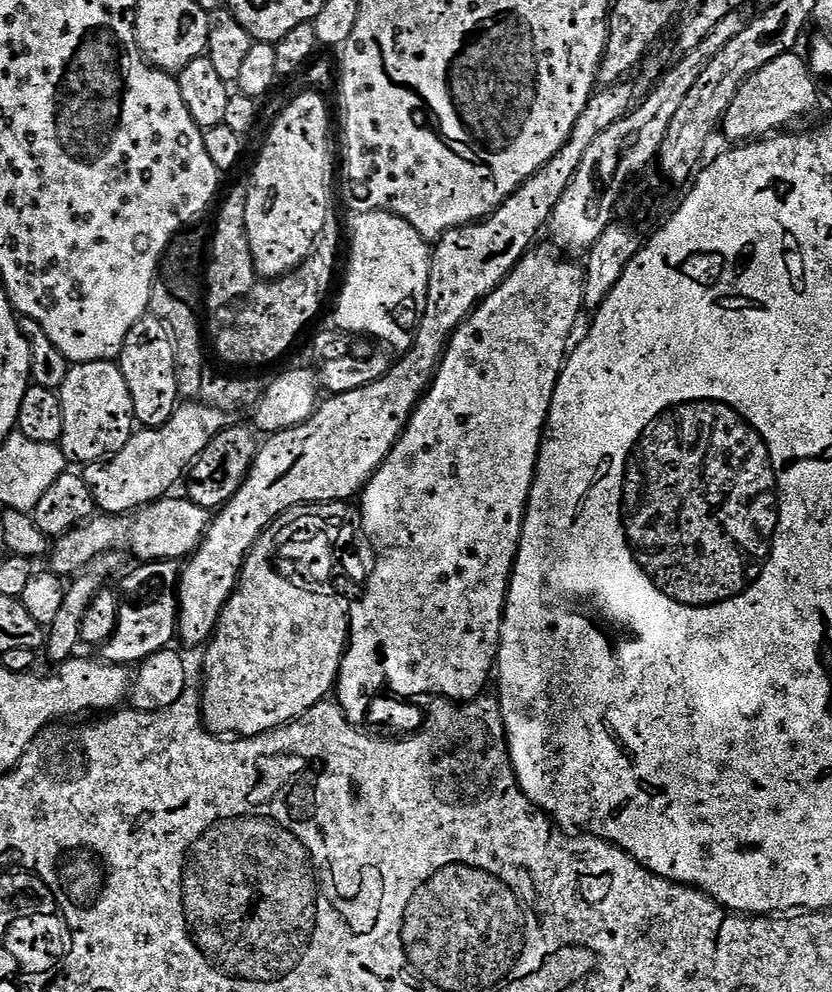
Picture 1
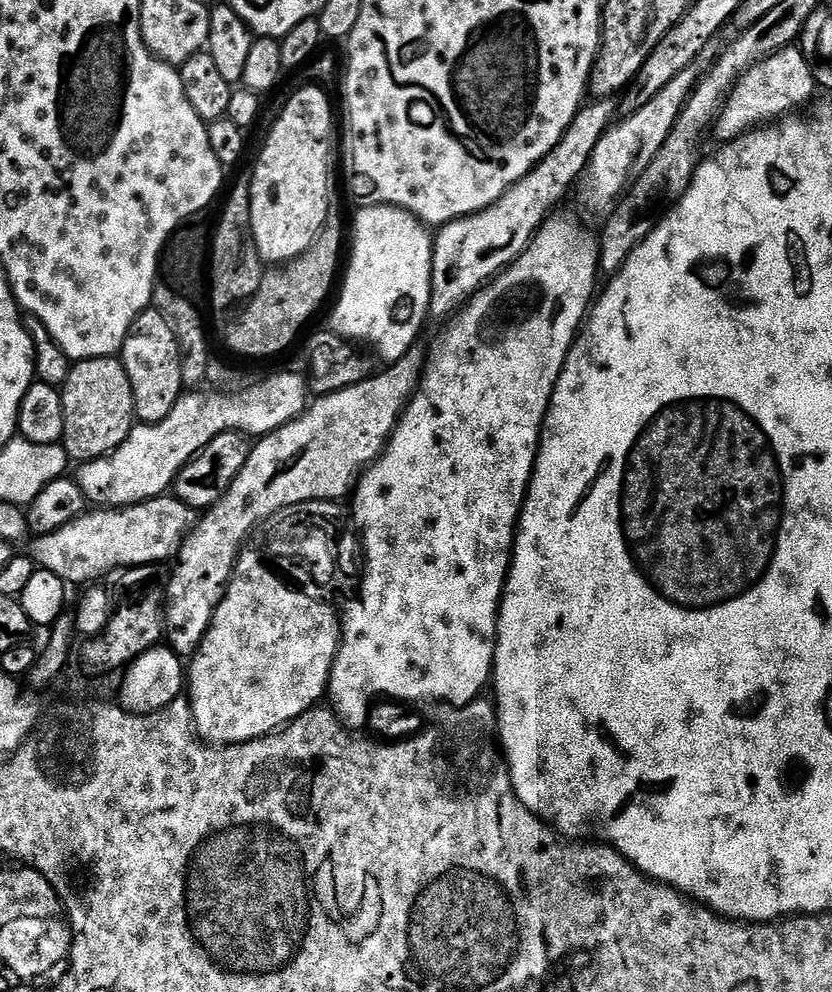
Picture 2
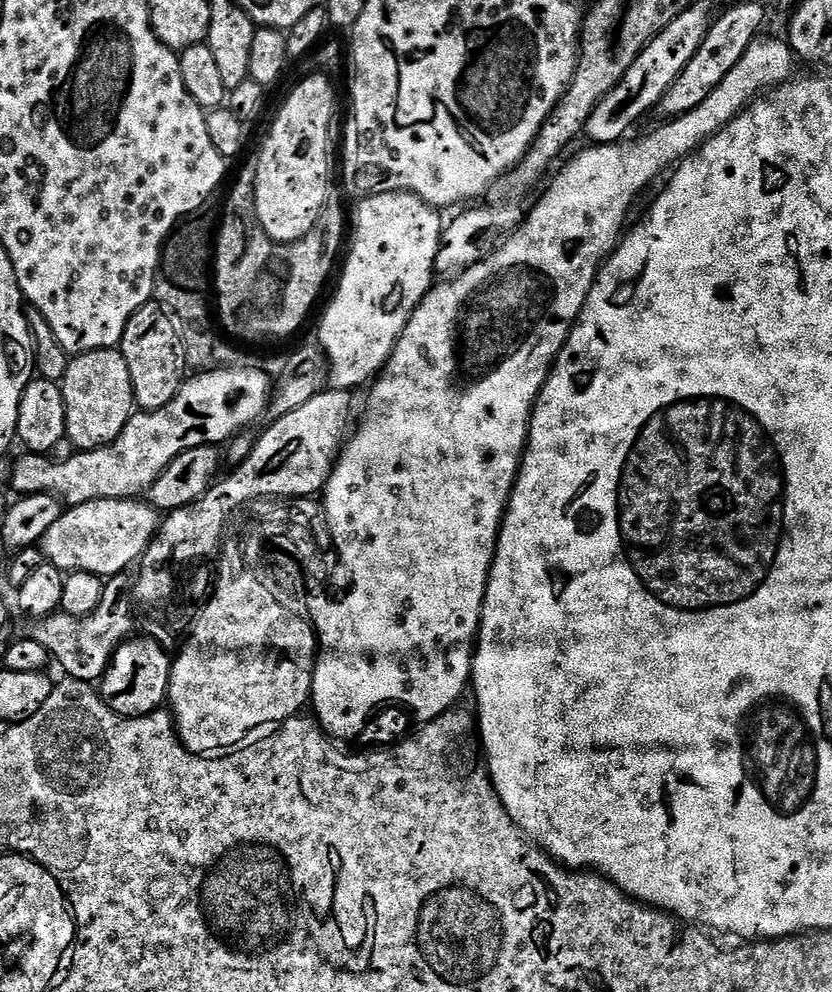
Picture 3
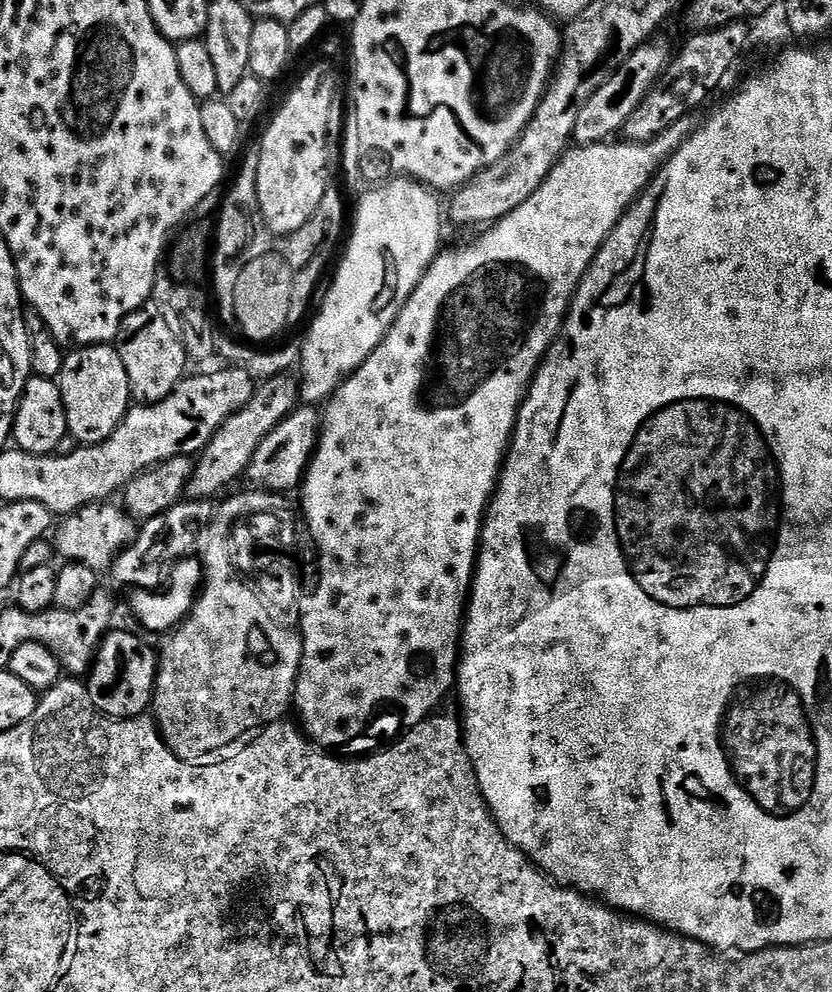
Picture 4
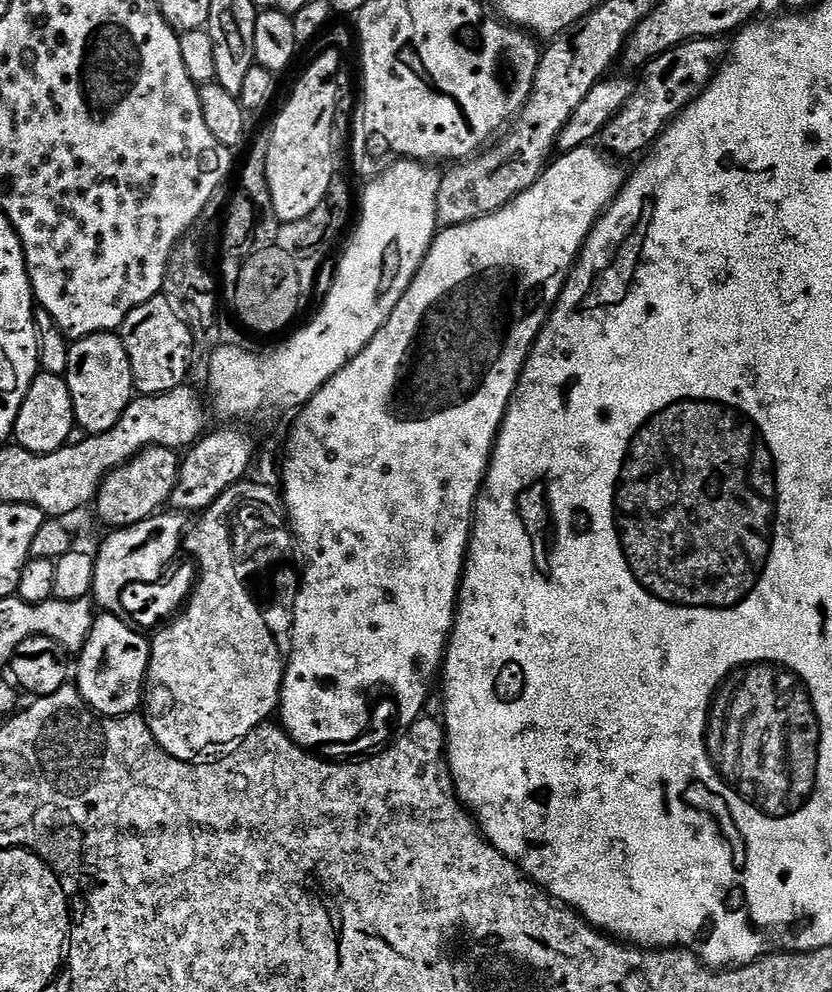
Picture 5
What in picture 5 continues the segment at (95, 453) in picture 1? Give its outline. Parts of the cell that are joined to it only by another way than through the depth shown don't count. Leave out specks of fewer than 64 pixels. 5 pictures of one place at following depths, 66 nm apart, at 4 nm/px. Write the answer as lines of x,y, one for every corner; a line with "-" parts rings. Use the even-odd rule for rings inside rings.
99,332
71,341
66,379
76,415
75,427
84,434
100,436
110,430
134,399
130,358
116,332

